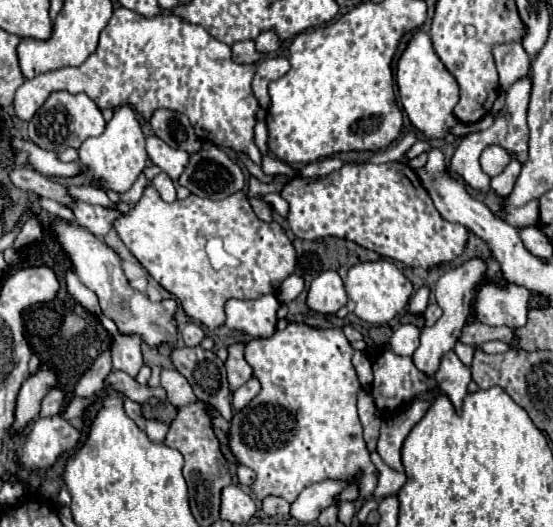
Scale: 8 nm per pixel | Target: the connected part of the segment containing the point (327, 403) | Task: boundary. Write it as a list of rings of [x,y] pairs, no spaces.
[[[290,322],[272,338],[254,338],[246,344],[244,358],[254,368],[262,390],[244,410],[234,414],[230,426],[230,448],[240,464],[256,472],[252,492],[258,500],[264,500],[266,496],[280,496],[294,502],[298,494],[314,482],[322,482],[326,478],[352,480],[360,470],[364,472],[360,478],[360,494],[368,494],[370,498],[374,492],[376,468],[370,462],[370,452],[366,450],[360,418],[356,414],[360,382],[352,366],[352,354],[354,348],[340,328],[316,330],[298,322]]]

